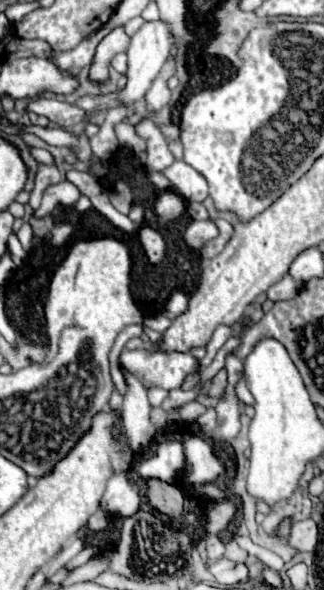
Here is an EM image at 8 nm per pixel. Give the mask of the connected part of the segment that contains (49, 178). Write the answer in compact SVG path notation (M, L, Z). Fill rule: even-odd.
M38 164L38 170L36 170L36 186L32 190L32 198L30 198L30 206L32 208L38 208L40 206L40 198L42 198L42 192L46 186L50 184L56 184L62 180L62 174L56 166L46 166L46 164Z

